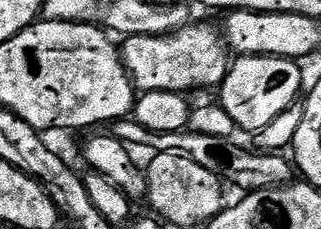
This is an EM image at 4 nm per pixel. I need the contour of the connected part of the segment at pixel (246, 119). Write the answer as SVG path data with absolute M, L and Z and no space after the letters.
M236 56L230 62L223 84L218 86L218 104L229 111L229 119L233 119L240 130L248 129L251 135L258 133L269 127L269 123L273 123L281 111L291 108L300 100L304 92L303 73L295 65L298 64L290 57Z

